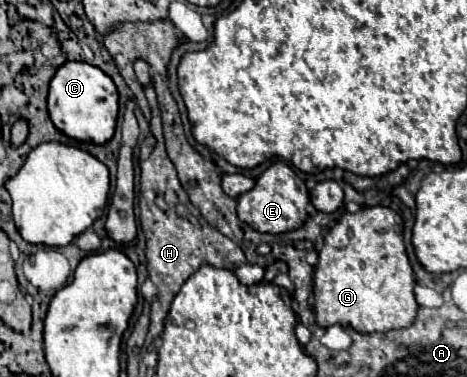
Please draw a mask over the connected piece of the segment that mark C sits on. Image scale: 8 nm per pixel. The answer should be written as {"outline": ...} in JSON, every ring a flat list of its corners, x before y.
{"outline":[[87,62,63,64,51,80,49,116,59,132,77,142,105,144,113,138,119,110,119,94,113,80]]}

